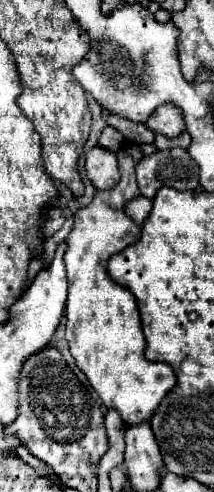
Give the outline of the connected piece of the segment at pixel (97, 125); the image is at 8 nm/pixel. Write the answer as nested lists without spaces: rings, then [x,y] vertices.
[[[88,95],[88,106],[92,108],[92,130],[90,130],[90,136],[88,136],[88,140],[86,140],[84,154],[96,146],[102,130],[106,128],[106,122],[104,122],[104,118],[102,118],[102,106],[90,95]]]

